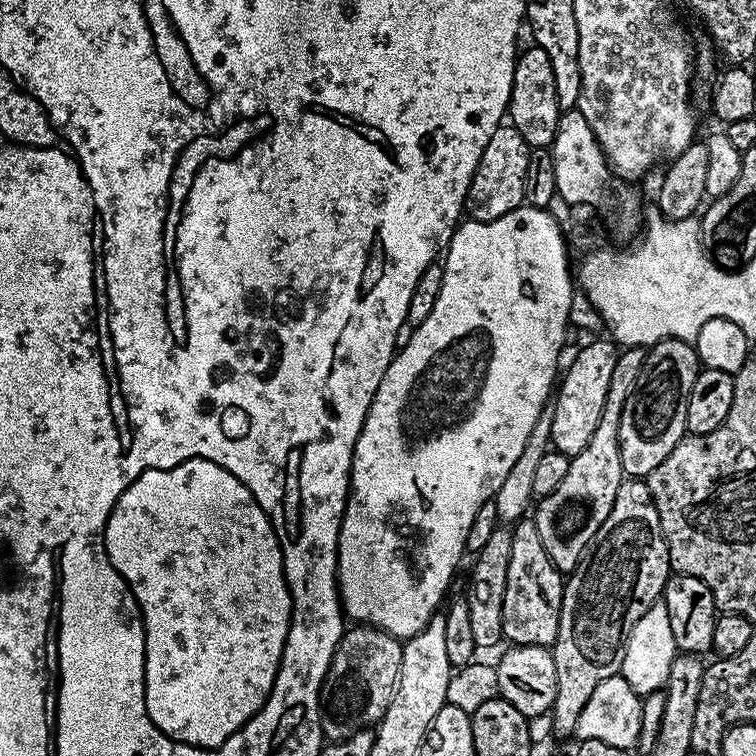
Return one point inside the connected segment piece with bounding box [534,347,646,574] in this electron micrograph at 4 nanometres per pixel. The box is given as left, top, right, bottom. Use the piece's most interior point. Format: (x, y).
(567, 520)

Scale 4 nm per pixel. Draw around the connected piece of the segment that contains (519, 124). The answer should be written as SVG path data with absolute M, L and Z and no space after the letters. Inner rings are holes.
M531 46L519 53L514 66L514 82L510 90L507 119L526 138L529 149L551 149L558 134L558 122L562 109L558 102L558 86L554 86L554 66L550 66L550 54L538 46Z

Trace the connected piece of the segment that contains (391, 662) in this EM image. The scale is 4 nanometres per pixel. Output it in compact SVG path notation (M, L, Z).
M352 626L345 631L334 650L334 658L320 687L320 729L324 731L325 741L345 740L358 734L358 730L379 725L394 698L394 690L398 686L402 670L403 653L401 637L392 636L382 628Z

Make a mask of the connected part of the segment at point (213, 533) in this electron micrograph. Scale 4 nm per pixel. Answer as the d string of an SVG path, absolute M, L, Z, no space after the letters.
M201 456L183 460L172 468L151 468L142 473L121 494L113 506L104 527L104 549L108 551L114 570L128 584L134 594L140 615L144 618L144 697L149 718L158 730L162 730L177 744L191 744L194 748L217 748L230 738L266 702L278 674L282 650L292 617L292 599L284 577L284 559L268 515L258 506L254 494L246 490L230 470L218 466Z

